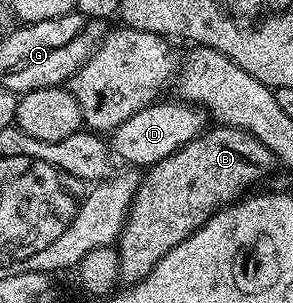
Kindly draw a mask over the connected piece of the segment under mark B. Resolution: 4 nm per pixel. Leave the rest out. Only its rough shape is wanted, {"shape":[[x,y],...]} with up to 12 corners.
{"shape":[[216,125],[147,168],[120,230],[119,282],[145,279],[276,166]]}

